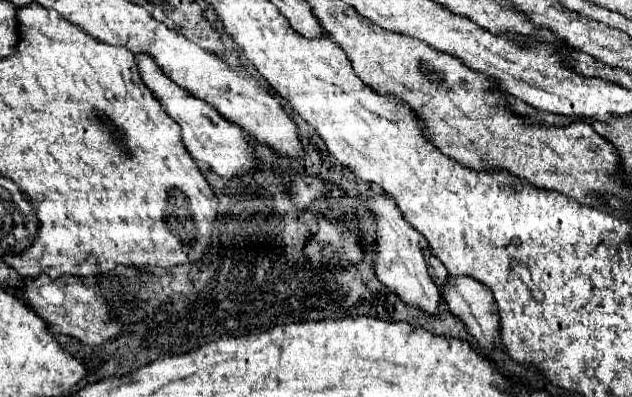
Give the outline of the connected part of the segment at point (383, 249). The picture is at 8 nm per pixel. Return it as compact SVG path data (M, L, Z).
M370 196L366 200L372 204L372 210L378 214L378 250L376 250L376 260L374 260L378 280L386 288L390 288L394 294L398 294L404 302L434 314L440 302L440 292L428 274L428 266L420 248L422 234L406 222L406 218L402 216L400 208L396 206L392 198Z

